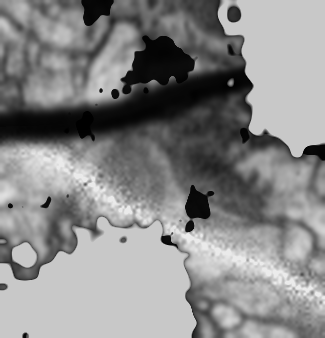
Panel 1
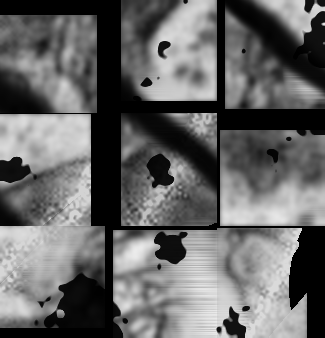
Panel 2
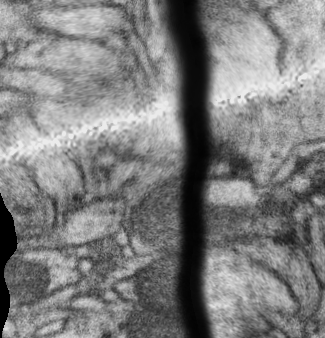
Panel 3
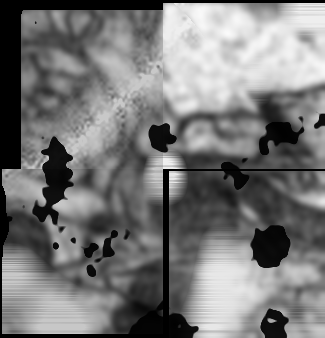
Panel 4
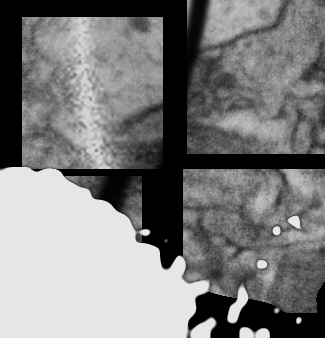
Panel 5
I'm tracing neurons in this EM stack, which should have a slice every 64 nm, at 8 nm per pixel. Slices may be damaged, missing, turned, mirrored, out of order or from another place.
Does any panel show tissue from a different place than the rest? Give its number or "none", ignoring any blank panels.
none

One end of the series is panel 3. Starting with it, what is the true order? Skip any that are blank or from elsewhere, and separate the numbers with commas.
3, 2, 4, 5, 1

